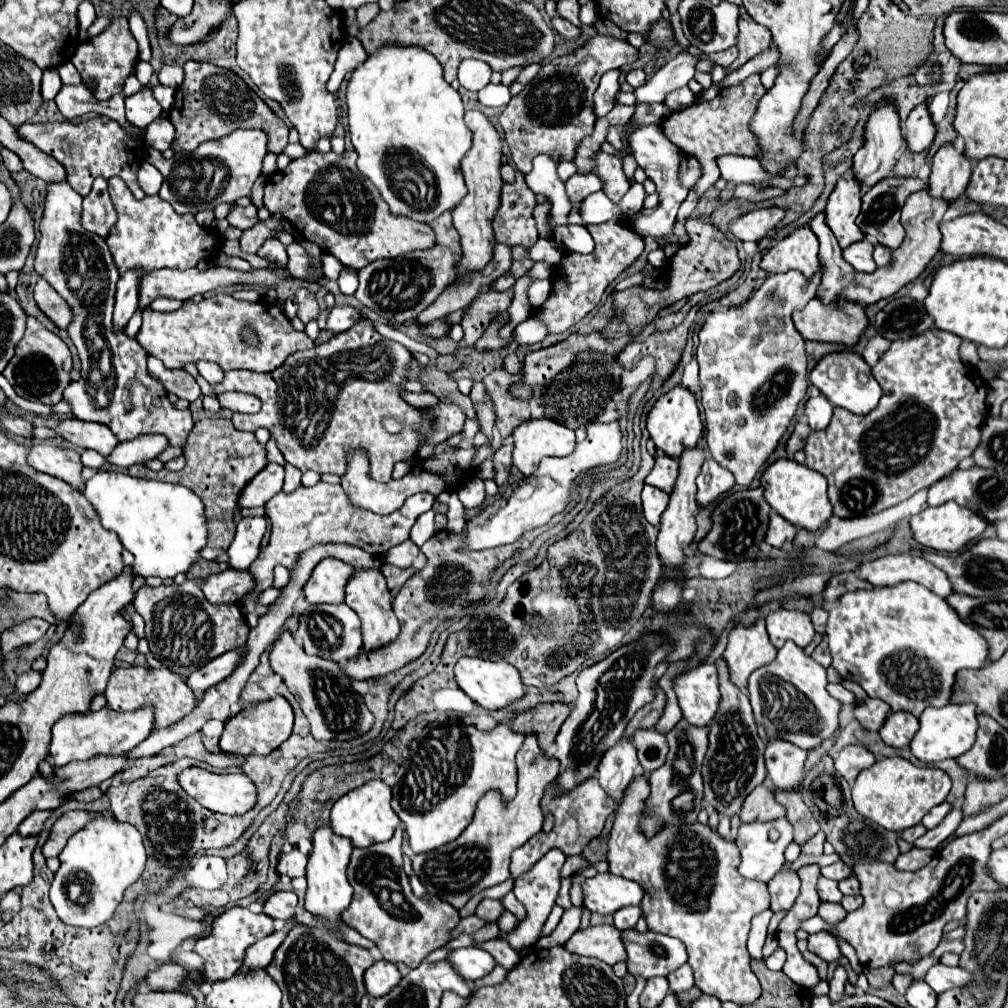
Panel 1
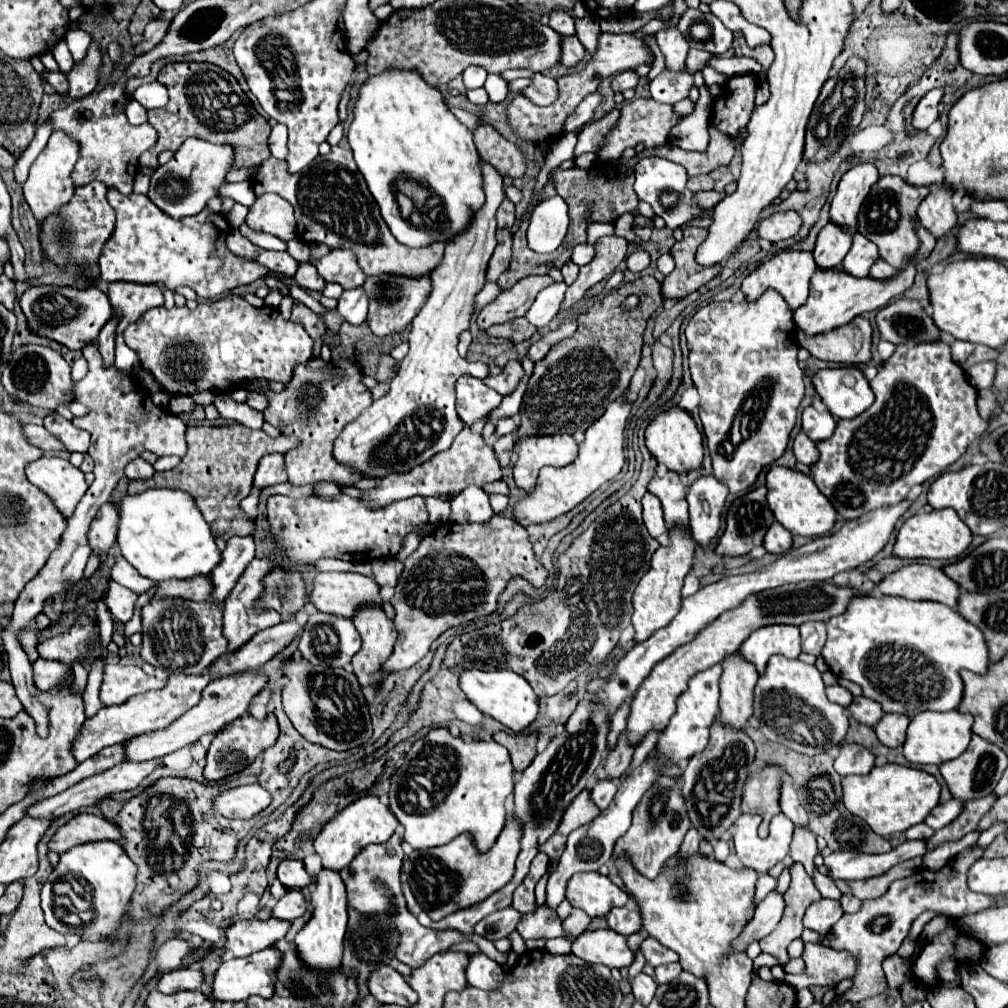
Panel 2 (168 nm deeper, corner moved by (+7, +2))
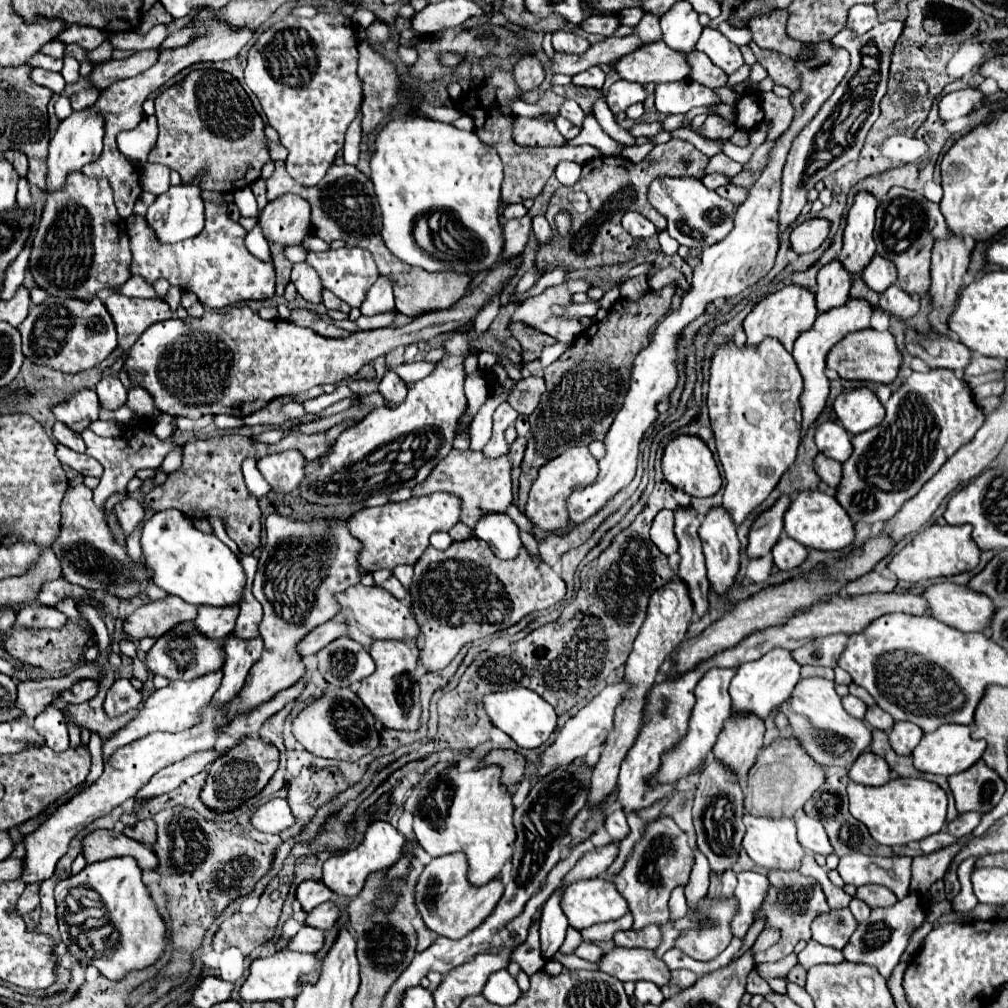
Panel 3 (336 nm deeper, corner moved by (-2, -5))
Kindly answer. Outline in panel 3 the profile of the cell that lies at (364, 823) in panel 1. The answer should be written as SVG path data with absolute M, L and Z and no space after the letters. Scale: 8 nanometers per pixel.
M373 821L369 823L367 831L365 831L365 837L359 845L339 853L339 855L331 855L325 863L323 863L323 877L321 881L331 889L335 891L337 895L343 895L343 897L355 897L367 875L369 873L375 873L375 871L381 871L385 867L391 867L397 863L397 859L401 857L403 853L403 843L405 843L405 837L387 821Z

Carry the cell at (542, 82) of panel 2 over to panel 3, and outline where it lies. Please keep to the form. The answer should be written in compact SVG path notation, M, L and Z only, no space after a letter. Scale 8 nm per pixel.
M565 99L565 101L561 103L561 107L559 107L559 115L565 117L565 119L569 119L571 123L575 123L577 127L581 127L581 123L583 123L583 119L585 119L583 109L581 109L573 99Z

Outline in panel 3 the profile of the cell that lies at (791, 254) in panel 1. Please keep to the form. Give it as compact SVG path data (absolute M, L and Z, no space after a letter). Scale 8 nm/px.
M789 285L779 289L777 293L771 293L767 297L763 297L753 309L751 313L745 317L743 321L743 329L747 335L749 345L757 345L761 343L761 339L765 337L777 337L787 349L793 351L793 341L797 339L797 335L805 329L811 329L813 321L817 317L817 307L815 307L815 293L809 291L803 285Z

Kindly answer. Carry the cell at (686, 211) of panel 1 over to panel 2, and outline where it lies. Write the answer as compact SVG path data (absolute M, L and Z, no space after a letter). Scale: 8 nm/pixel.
M694 176L688 180L688 188L692 192L700 192L700 190L712 190L714 188L714 180L710 176Z

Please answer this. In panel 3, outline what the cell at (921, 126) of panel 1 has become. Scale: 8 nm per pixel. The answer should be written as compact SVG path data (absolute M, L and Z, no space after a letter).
M963 89L963 91L955 91L955 93L947 93L941 97L939 101L939 119L943 123L951 121L951 119L957 119L957 117L963 117L967 115L973 105L977 101L981 101L983 95L977 91L977 89Z

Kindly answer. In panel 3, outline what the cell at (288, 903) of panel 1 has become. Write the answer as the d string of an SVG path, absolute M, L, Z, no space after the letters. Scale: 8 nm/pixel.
M327 901L323 905L317 905L315 909L311 909L307 913L305 923L309 927L317 927L317 929L331 929L333 923L339 919L339 909L333 905L333 901Z

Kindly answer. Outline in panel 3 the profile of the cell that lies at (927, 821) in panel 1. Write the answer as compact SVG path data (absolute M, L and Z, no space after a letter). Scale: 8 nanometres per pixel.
M977 811L961 813L957 819L947 823L947 833L959 839L963 835L969 835L979 825L979 821L981 821L981 813L977 813Z

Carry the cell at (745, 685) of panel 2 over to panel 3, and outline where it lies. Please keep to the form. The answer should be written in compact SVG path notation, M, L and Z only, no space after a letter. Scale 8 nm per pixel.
M733 713L721 731L713 753L725 765L737 773L737 779L743 781L749 769L755 765L757 753L763 747L765 725L763 719L753 713Z

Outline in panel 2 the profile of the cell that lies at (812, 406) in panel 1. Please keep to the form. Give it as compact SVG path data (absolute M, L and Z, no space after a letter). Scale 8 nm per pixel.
M808 406L802 412L802 432L808 434L812 442L818 444L822 440L828 440L834 434L834 428L836 428L836 420L828 410L818 412L814 406Z

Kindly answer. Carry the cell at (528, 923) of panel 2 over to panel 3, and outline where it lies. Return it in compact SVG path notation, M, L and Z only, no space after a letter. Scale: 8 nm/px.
M581 943L575 951L573 951L577 957L583 957L583 959L589 959L589 961L593 961L593 963L597 963L599 959L601 959L601 955L603 955L603 951L595 945L595 943Z

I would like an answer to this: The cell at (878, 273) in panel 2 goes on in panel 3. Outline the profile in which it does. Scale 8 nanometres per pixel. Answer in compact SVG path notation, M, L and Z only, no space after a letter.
M893 283L891 287L887 287L883 293L879 293L879 307L883 311L889 311L897 317L911 317L917 313L919 309L919 299L905 293L897 283Z

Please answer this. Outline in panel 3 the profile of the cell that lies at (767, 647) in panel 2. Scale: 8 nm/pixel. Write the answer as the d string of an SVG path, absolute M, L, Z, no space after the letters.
M783 647L771 649L757 661L739 665L739 669L731 681L731 689L729 689L731 699L733 699L733 711L755 713L757 717L765 719L769 713L773 713L773 709L781 701L787 701L791 697L791 691L793 691L795 683L799 681L799 677L801 677L801 665L795 661L793 651L783 649Z

